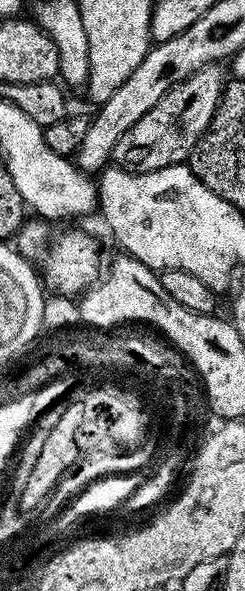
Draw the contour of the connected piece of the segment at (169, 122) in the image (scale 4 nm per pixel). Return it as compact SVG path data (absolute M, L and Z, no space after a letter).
M209 66L198 70L181 84L176 84L154 106L154 110L146 110L122 138L118 138L118 146L114 146L111 163L128 172L153 172L166 166L174 166L187 161L194 150L198 138L210 126L214 114L220 105L220 97L224 95L226 76L219 72L219 67Z

